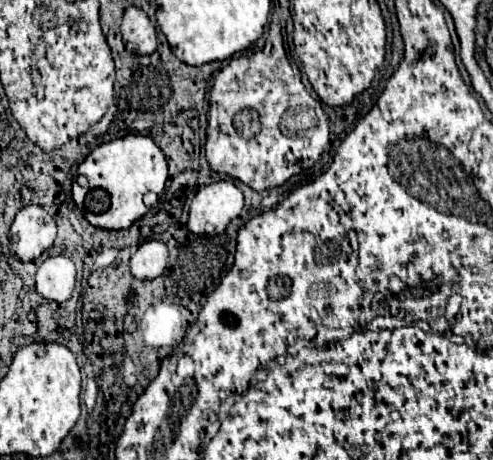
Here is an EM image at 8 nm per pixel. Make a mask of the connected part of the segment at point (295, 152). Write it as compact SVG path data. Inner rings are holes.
M272 28L270 36L262 50L254 54L234 56L226 68L214 78L210 90L210 110L208 110L208 130L206 130L206 160L214 172L228 174L256 192L266 188L282 186L290 176L312 168L324 148L330 142L328 116L322 112L318 102L308 94L300 76L294 76L294 70L284 52L284 42L280 28Z

